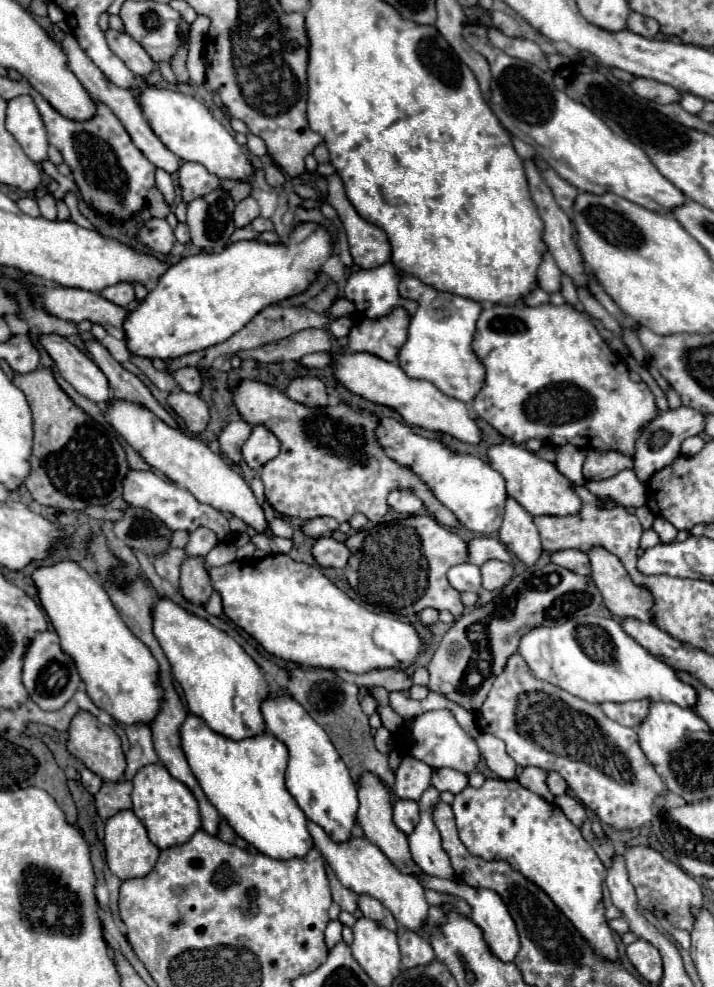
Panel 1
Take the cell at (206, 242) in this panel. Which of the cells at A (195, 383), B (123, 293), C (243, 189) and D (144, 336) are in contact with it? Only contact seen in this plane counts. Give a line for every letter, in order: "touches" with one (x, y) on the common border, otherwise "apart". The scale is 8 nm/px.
A: apart
B: apart
C: touches (227, 195)
D: touches (213, 251)

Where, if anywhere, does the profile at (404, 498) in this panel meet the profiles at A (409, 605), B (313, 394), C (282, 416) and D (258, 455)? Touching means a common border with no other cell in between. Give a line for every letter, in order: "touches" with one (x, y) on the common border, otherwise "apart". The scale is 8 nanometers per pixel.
A: touches (410, 515)
B: apart
C: touches (403, 489)
D: apart

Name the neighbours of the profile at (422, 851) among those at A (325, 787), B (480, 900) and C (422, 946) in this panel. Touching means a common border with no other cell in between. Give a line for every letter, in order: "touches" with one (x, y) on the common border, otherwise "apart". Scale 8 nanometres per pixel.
A: apart
B: touches (435, 875)
C: apart

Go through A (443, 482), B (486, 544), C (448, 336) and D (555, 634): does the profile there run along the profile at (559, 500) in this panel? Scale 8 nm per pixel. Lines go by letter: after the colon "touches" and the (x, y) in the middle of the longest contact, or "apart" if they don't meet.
A: touches (501, 475)
B: apart
C: apart
D: apart

